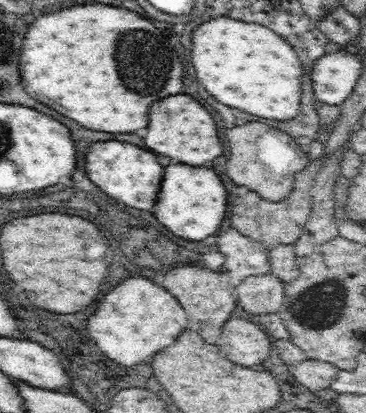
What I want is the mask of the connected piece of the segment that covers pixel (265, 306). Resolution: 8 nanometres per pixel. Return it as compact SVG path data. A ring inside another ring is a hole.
M270 273L244 277L235 287L239 305L253 315L272 314L281 309L282 281Z

